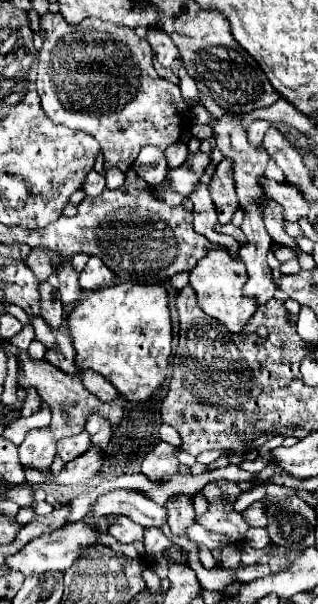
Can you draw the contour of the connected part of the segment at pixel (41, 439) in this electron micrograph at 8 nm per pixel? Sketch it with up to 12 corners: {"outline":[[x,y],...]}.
{"outline":[[32,428],[18,446],[20,462],[50,468],[56,456],[52,430]]}

